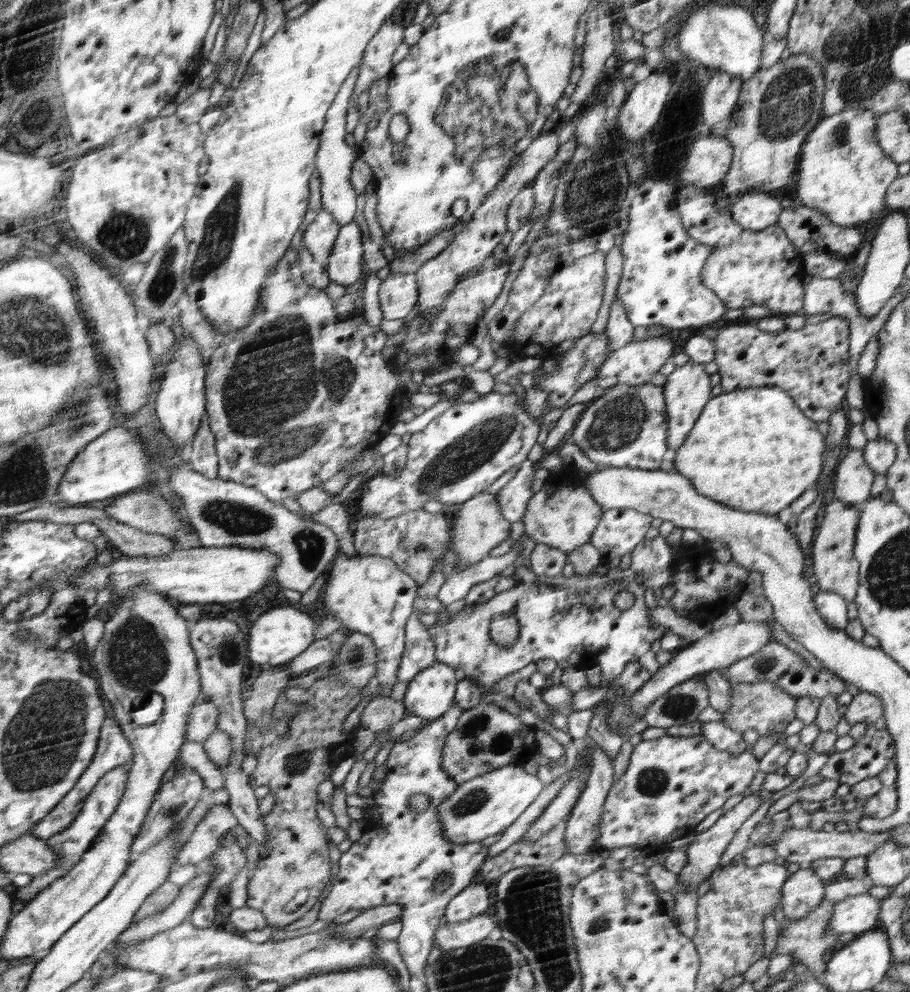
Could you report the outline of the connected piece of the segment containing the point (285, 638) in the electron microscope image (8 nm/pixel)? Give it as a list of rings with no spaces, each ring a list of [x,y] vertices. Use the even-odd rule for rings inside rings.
[[[280,606],[266,611],[253,622],[247,637],[250,662],[263,667],[288,664],[311,646],[316,624],[310,614],[296,610],[295,606]]]

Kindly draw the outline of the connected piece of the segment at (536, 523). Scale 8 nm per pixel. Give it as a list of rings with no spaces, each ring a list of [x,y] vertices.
[[[570,467],[549,474],[540,491],[533,493],[528,501],[526,513],[522,517],[526,535],[536,543],[546,544],[566,554],[590,543],[590,537],[604,513],[579,481],[578,473]]]

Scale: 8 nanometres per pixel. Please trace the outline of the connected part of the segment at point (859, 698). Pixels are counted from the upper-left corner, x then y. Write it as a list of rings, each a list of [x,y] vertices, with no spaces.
[[[859,691],[849,702],[844,718],[851,724],[863,722],[868,726],[884,716],[883,700],[871,692]]]

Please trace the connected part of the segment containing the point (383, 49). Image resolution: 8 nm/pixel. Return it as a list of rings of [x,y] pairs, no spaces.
[[[392,15],[368,44],[363,63],[360,64],[360,74],[358,74],[358,80],[356,80],[356,86],[349,102],[357,102],[360,94],[371,87],[374,81],[388,76],[394,68],[391,58],[397,47],[404,42],[405,28],[400,23],[392,21],[391,17]]]

